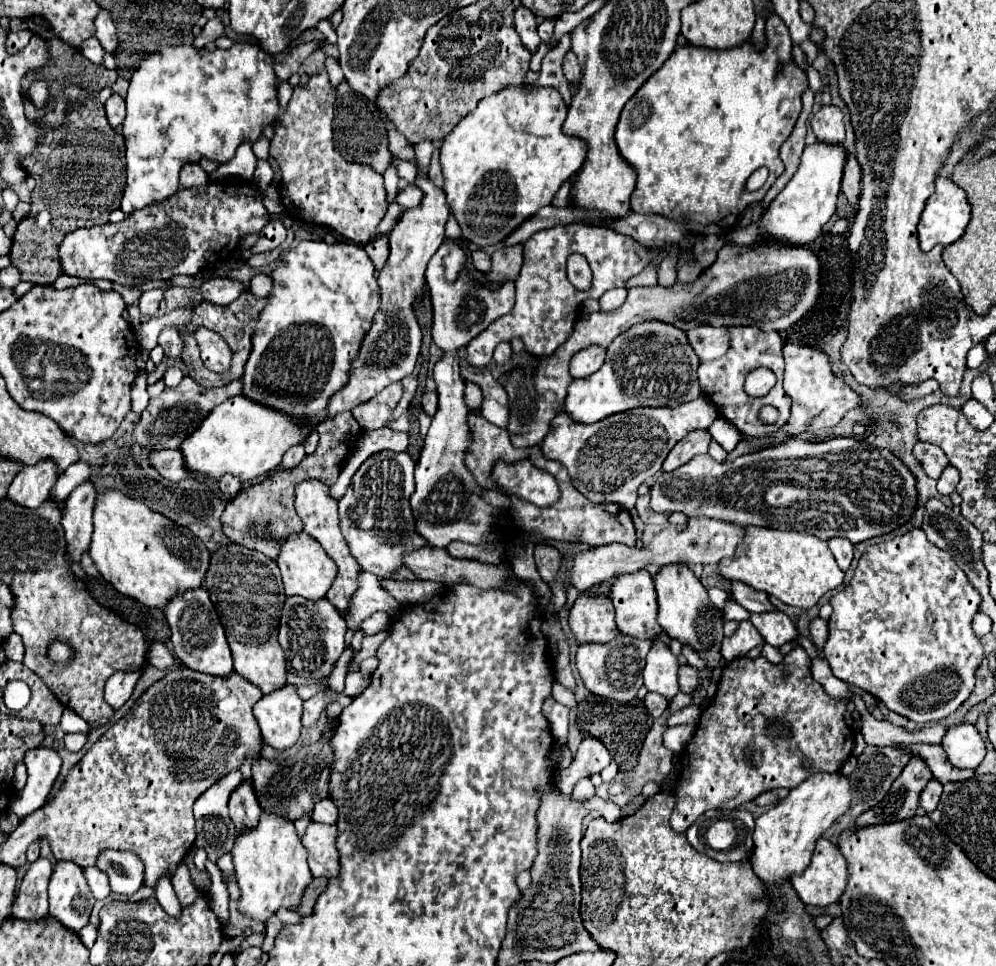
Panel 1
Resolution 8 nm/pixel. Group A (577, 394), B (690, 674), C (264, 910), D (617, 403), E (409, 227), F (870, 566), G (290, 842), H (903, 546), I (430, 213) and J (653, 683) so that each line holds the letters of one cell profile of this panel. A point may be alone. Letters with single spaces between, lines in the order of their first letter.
A D
B
C G
E I
F H
J

